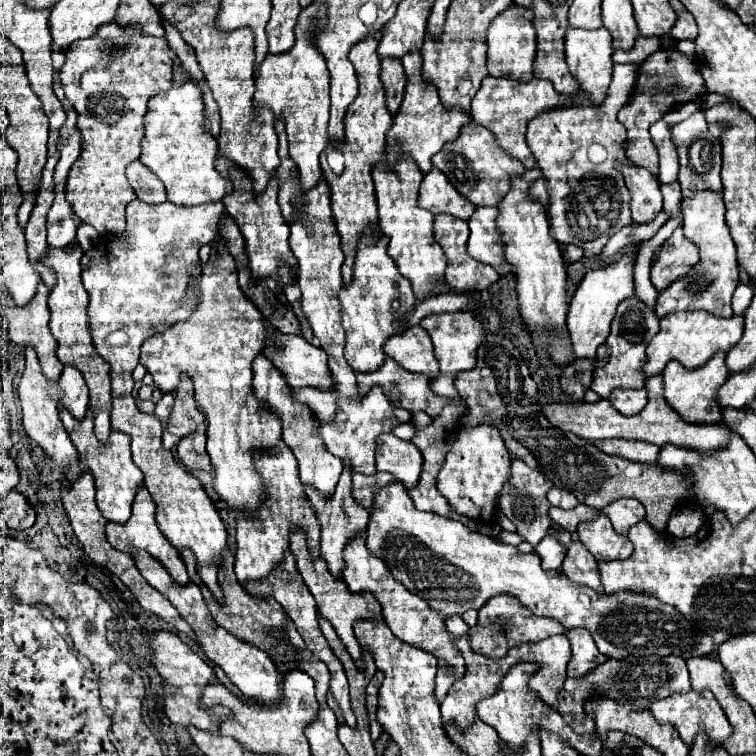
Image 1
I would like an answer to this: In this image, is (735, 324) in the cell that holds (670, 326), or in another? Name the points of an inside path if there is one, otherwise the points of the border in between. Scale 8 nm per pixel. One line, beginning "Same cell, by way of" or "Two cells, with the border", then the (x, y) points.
Same cell, by way of (682, 336), (720, 328)

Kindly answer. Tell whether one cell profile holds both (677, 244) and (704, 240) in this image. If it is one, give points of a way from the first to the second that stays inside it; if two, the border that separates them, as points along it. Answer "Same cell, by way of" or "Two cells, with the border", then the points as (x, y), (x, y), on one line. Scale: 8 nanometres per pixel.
Two cells, with the border (659, 292), (666, 289), (679, 277), (687, 275), (691, 267), (699, 262), (698, 249), (694, 243), (691, 243), (691, 240), (684, 236), (682, 226)

